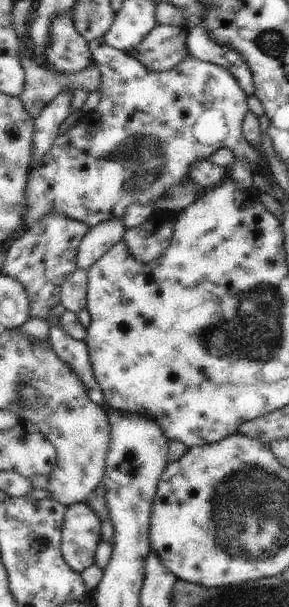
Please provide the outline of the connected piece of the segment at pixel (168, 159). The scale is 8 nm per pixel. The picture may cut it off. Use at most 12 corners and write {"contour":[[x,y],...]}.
{"contour":[[88,44],[102,97],[29,168],[24,229],[154,205],[219,149],[247,95],[188,56]]}

